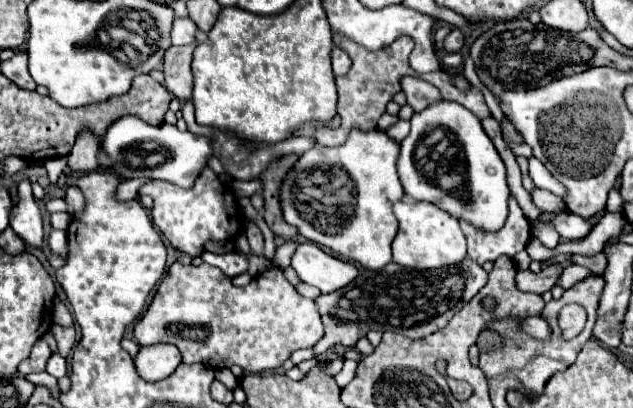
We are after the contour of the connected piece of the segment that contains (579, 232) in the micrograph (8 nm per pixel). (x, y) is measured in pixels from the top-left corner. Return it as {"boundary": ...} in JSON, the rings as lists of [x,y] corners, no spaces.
{"boundary":[[[559,212],[559,214],[551,216],[551,218],[549,218],[549,224],[551,224],[551,226],[561,234],[561,238],[565,238],[565,240],[581,240],[581,238],[585,238],[585,236],[591,232],[591,228],[593,228],[593,224],[591,224],[589,220],[583,220],[583,218],[575,216],[575,214],[569,214],[569,212]]]}

